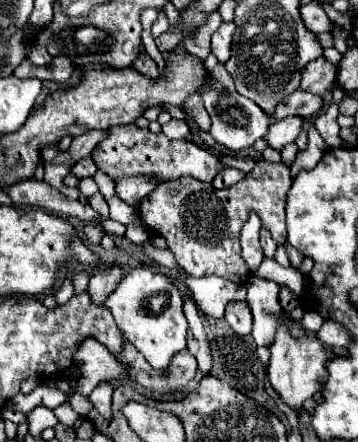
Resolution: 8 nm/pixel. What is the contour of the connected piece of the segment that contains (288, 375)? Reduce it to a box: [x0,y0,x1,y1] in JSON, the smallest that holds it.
[268,330,336,410]

